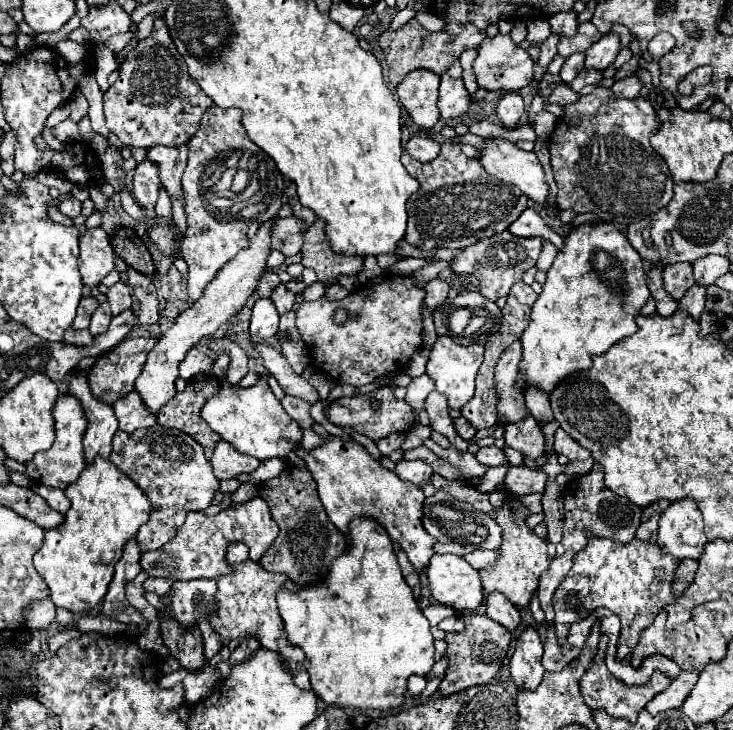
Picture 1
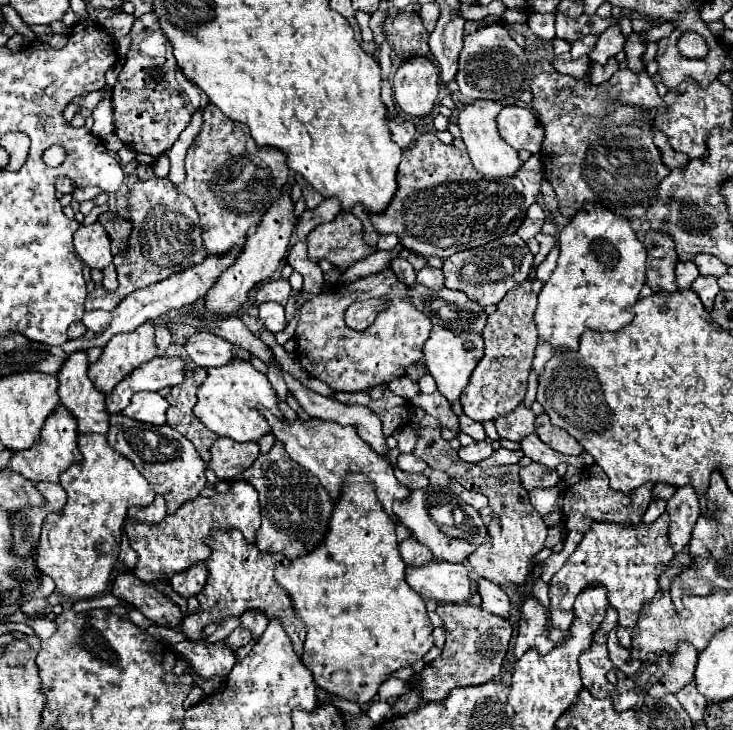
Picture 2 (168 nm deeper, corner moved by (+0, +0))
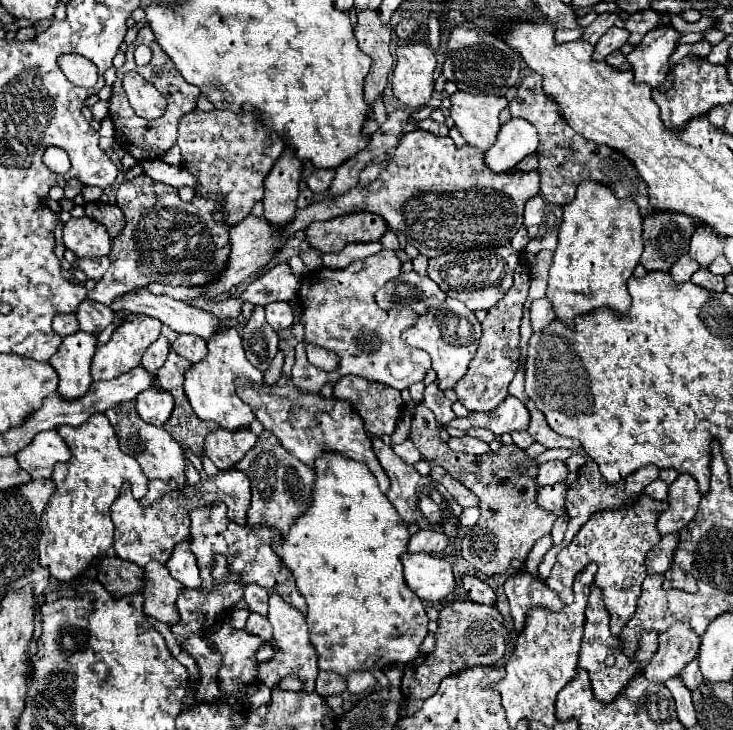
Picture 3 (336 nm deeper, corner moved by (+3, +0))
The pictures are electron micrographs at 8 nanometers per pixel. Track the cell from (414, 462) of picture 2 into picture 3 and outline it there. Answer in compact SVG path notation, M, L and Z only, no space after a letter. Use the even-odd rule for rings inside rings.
M411 439L403 441L401 445L391 445L391 449L393 449L405 463L409 463L409 465L415 465L415 463L421 459L421 453L417 451L417 447L413 445Z

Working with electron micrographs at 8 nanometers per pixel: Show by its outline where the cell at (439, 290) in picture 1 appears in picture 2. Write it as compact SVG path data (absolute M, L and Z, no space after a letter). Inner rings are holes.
M428 265L428 267L418 271L418 283L430 287L432 291L444 289L444 273L440 269L434 269L434 267Z

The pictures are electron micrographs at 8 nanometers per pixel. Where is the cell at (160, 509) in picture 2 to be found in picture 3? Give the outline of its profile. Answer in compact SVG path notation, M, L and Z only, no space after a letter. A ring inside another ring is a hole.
M149 481L149 485L147 485L149 489L147 489L147 493L145 493L145 497L141 499L141 505L151 505L153 501L157 501L157 499L161 499L169 489L173 489L173 483L167 483L167 481Z

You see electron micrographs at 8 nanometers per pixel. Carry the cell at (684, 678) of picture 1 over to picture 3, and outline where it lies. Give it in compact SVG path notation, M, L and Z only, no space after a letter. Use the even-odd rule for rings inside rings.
M673 623L659 633L659 647L645 667L645 677L653 683L663 683L675 675L697 655L699 635L687 623Z

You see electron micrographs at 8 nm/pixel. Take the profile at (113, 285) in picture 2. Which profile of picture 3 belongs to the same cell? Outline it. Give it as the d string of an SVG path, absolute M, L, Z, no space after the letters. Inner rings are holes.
M93 257L93 259L77 259L73 263L77 269L81 269L89 279L99 281L103 273L109 269L109 257Z

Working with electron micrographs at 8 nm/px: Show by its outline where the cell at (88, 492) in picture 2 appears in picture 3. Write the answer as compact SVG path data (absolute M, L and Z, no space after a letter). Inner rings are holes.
M93 415L89 423L79 427L57 427L57 433L65 439L71 459L57 463L51 475L55 493L43 511L39 563L59 581L71 583L97 555L103 555L113 545L115 527L109 517L109 507L119 497L121 485L129 481L133 497L141 499L147 493L147 477L133 457L121 451L117 435L105 415Z

